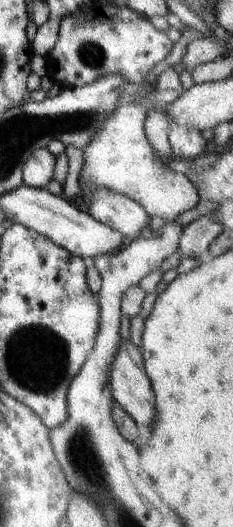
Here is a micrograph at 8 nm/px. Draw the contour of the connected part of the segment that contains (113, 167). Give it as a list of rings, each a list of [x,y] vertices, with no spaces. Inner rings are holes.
[[[123,102],[119,104],[113,113],[103,122],[100,131],[94,134],[94,138],[82,149],[84,164],[80,171],[80,190],[82,192],[76,198],[77,205],[87,208],[83,200],[83,193],[91,193],[96,189],[106,189],[108,192],[119,194],[139,204],[152,218],[159,216],[165,222],[177,221],[179,216],[196,207],[200,196],[196,186],[182,173],[175,173],[168,166],[168,160],[161,158],[151,147],[147,139],[144,125],[149,110],[143,104]]]

